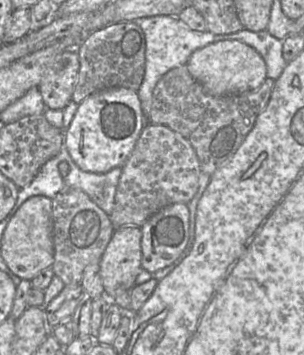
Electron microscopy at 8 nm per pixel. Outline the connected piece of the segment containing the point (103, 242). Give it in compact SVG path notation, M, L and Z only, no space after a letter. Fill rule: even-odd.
M64 187L52 199L53 211L53 272L67 285L81 285L84 269L100 259L110 242L115 228L109 215L84 191Z

